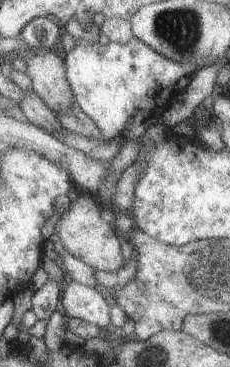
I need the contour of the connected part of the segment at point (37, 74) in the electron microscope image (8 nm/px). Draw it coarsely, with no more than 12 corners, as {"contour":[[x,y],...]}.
{"contour":[[25,54],[33,91],[55,113],[76,103],[61,56]]}

